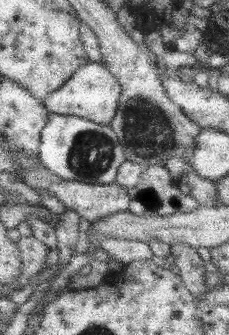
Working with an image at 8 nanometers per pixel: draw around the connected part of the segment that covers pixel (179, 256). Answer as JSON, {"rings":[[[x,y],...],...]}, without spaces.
{"rings":[[[181,243],[170,245],[170,250],[174,256],[174,262],[180,270],[184,285],[190,290],[190,293],[194,294],[194,299],[202,299],[208,288],[205,287],[202,280],[202,275],[205,272],[203,261],[199,258],[196,250],[188,244]]]}

